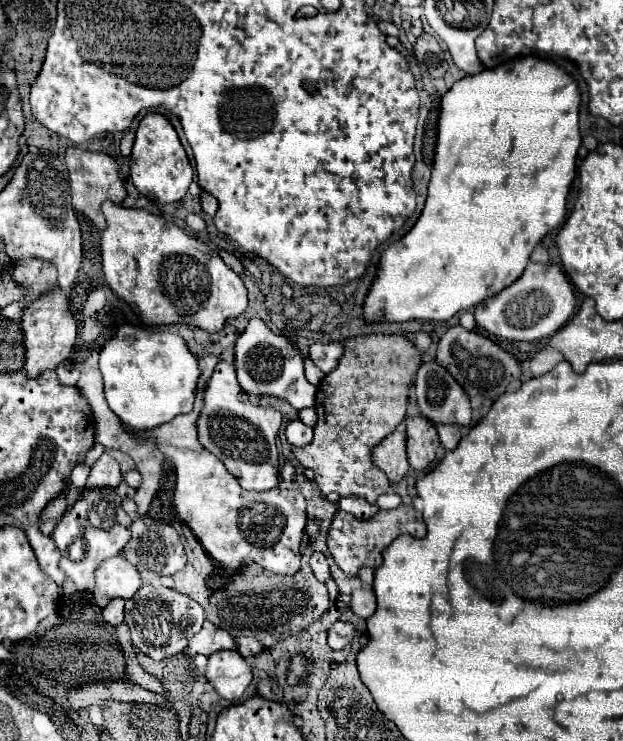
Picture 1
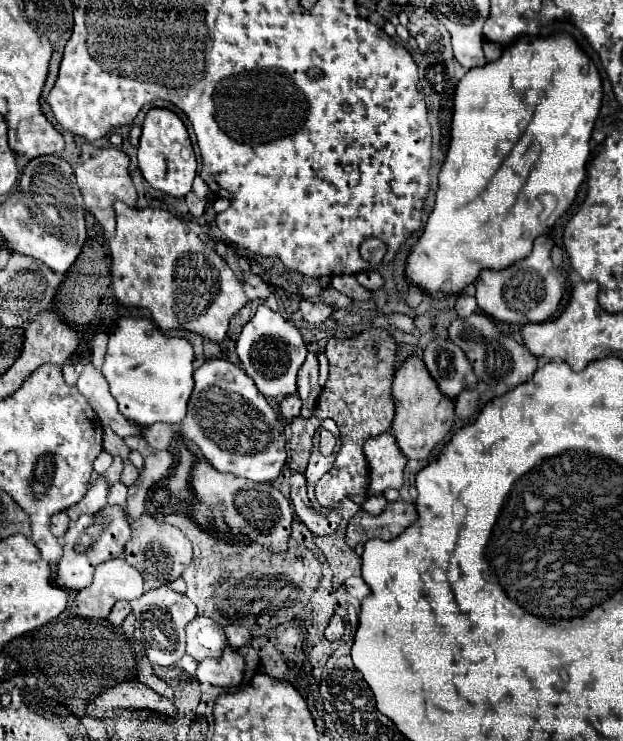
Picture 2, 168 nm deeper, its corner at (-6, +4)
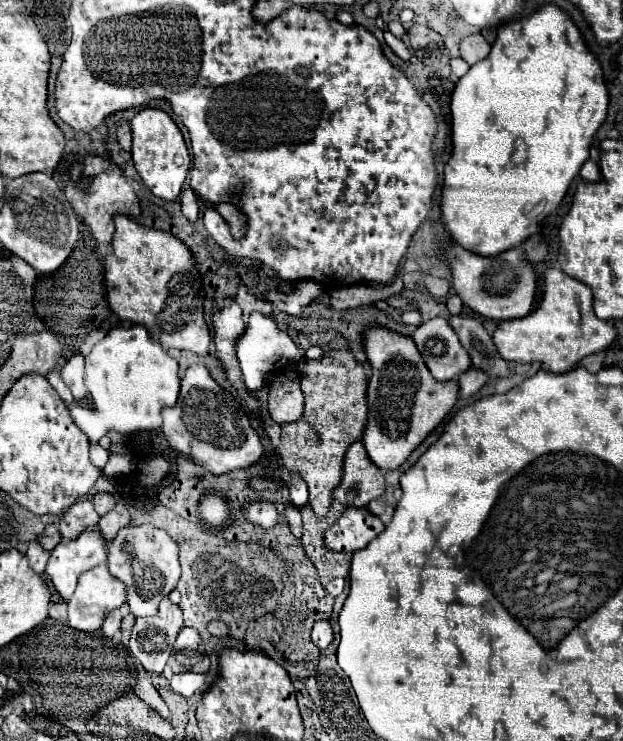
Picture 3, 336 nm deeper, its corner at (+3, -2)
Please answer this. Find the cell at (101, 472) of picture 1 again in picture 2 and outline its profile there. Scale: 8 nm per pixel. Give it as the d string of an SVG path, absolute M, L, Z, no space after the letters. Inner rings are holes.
M99 476L87 490L85 498L77 504L73 504L67 514L71 520L75 520L81 514L95 514L99 512L105 504L107 504L107 494L109 494L109 482L105 480L105 476Z

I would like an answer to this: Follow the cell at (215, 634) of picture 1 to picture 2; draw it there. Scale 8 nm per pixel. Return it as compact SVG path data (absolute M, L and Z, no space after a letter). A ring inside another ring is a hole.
M199 616L187 624L187 654L191 654L195 660L203 660L207 656L219 658L225 648L225 632L213 620Z

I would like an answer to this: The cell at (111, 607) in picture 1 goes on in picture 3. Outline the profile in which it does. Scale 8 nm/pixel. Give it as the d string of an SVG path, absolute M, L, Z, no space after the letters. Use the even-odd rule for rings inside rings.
M112 610L112 612L106 616L104 624L102 624L102 632L104 632L108 638L112 638L112 636L120 630L120 622L122 622L122 610Z

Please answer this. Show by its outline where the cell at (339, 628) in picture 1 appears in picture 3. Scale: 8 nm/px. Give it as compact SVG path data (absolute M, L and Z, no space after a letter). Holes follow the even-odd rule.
M328 620L316 622L314 628L312 628L312 642L314 642L320 650L324 650L324 648L328 648L328 646L332 644L332 640L334 640L334 632L332 632L330 622L328 622Z

